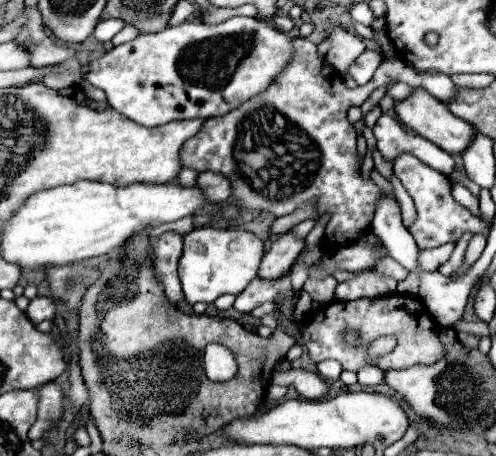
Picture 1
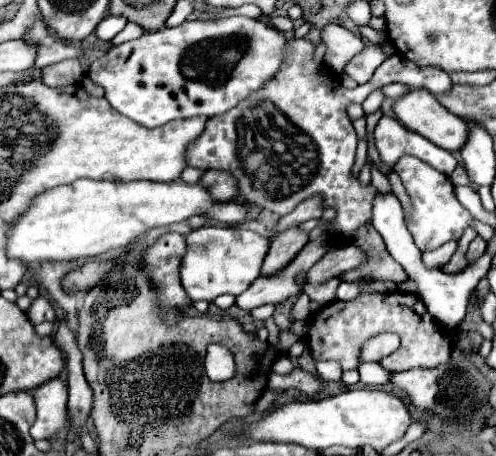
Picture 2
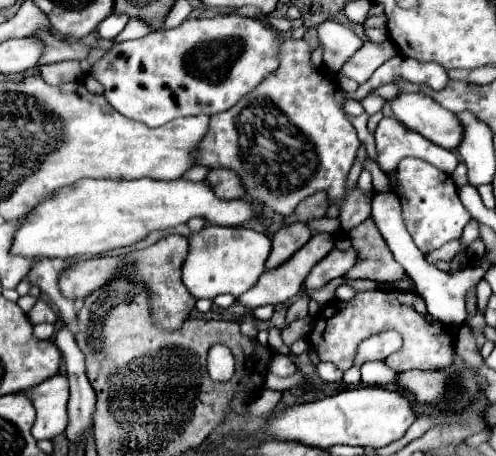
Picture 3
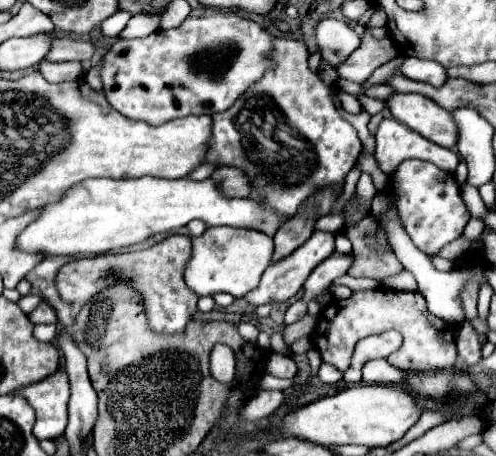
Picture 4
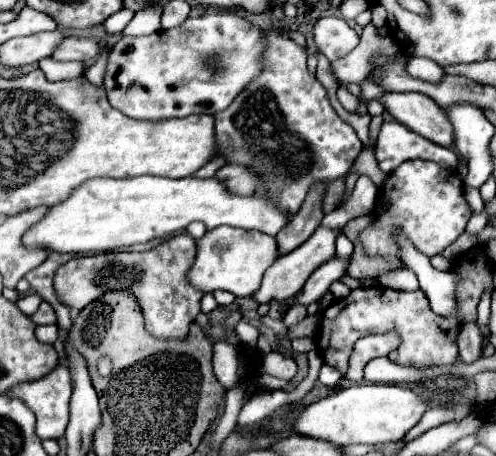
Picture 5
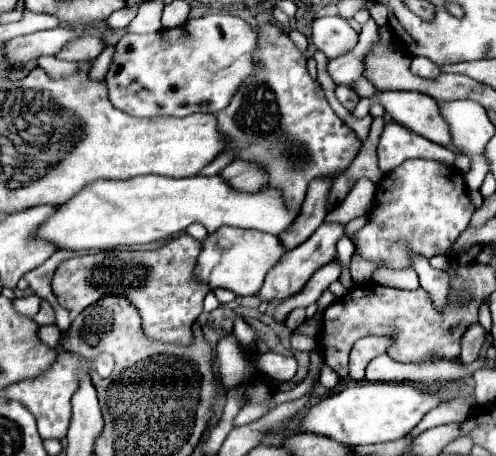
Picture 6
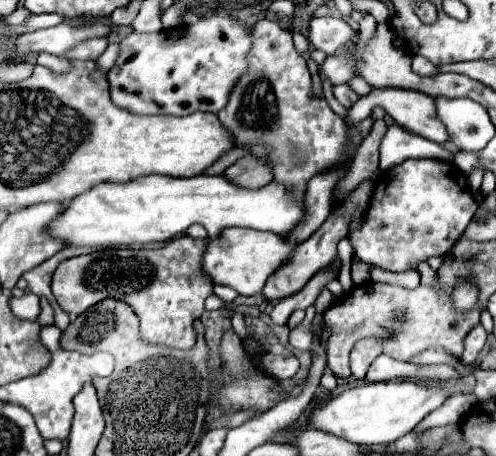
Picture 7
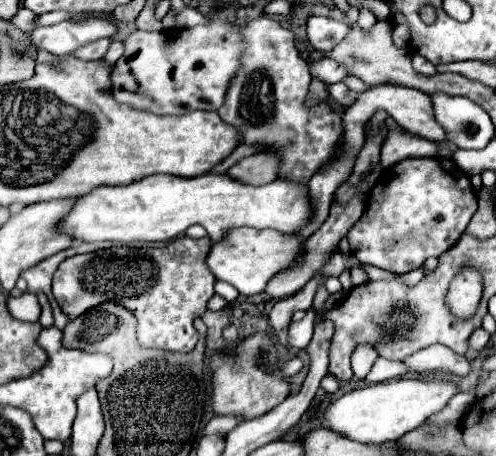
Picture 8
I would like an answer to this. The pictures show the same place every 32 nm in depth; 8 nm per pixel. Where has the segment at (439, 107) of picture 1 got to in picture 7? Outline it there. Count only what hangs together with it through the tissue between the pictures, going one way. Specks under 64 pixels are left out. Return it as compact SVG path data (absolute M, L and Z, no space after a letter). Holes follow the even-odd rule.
M372 88L370 94L366 96L360 96L360 100L348 110L346 114L346 124L348 124L348 132L352 132L352 140L356 140L356 146L360 146L362 142L362 136L360 136L360 130L356 128L358 122L362 122L364 118L370 118L372 116L372 110L380 106L384 108L398 126L410 130L412 134L418 134L426 140L432 140L432 142L438 142L438 144L444 144L448 140L448 132L444 130L444 124L438 120L436 116L436 106L434 106L434 100L422 92L416 92L416 90L404 90L404 88Z

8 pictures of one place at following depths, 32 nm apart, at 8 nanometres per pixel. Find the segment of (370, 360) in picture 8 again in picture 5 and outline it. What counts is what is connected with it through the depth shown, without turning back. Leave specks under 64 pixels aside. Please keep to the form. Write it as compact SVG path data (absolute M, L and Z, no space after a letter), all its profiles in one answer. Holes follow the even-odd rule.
M390 332L390 334L370 335L359 339L354 344L352 356L350 356L350 368L346 378L354 380L354 382L362 382L364 378L364 366L378 356L386 356L388 352L395 349L399 343L398 334Z

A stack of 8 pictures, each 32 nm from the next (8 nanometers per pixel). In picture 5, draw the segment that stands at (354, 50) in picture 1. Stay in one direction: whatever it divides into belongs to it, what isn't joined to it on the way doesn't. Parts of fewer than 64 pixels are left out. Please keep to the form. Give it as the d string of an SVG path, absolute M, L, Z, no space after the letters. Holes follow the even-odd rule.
M328 16L314 24L314 42L318 50L332 62L358 46L358 34L348 26L346 20Z

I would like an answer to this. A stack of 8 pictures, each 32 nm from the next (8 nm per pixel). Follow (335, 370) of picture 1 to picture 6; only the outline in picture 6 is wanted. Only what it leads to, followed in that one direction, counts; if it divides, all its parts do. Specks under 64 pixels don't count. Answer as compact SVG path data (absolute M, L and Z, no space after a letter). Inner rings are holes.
M324 366L322 368L322 372L320 372L320 380L318 380L322 386L326 386L328 390L332 390L336 384L338 384L338 374L332 370L332 368L328 368L328 366Z

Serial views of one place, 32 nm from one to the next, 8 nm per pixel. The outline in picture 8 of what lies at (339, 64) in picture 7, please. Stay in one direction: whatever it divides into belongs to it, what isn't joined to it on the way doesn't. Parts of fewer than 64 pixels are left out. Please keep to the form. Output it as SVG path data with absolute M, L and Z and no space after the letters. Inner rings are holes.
M322 58L322 60L308 60L310 66L310 76L322 80L324 84L334 84L338 80L342 80L344 76L348 76L348 72L334 60L330 58Z

